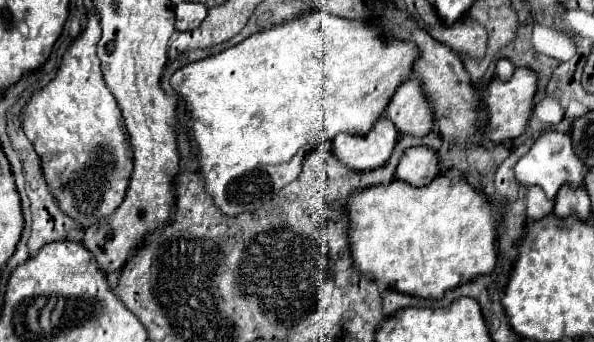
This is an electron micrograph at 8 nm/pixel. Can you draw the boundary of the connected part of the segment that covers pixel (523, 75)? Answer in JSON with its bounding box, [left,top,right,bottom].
[481,68,537,142]

